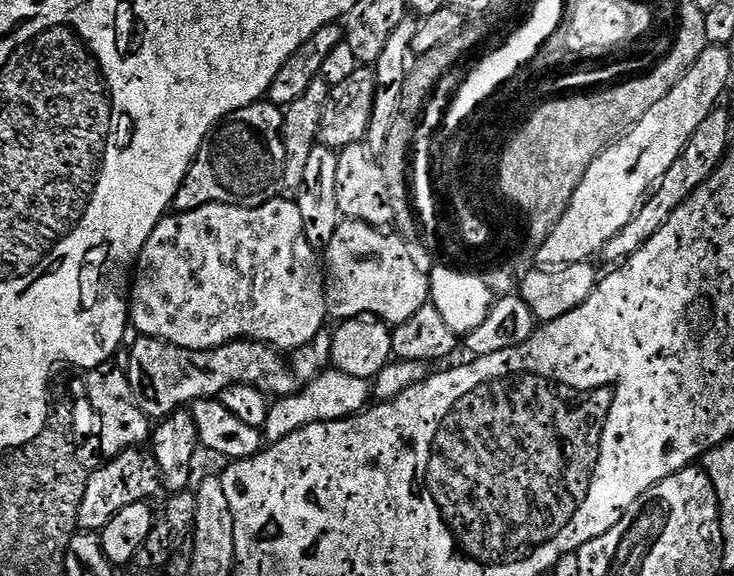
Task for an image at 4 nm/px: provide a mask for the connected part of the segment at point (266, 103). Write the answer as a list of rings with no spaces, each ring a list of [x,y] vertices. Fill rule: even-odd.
[[[256,100],[236,109],[201,144],[175,194],[173,207],[188,211],[210,201],[247,203],[273,191],[283,179],[286,162],[284,119],[283,109],[269,100]]]

